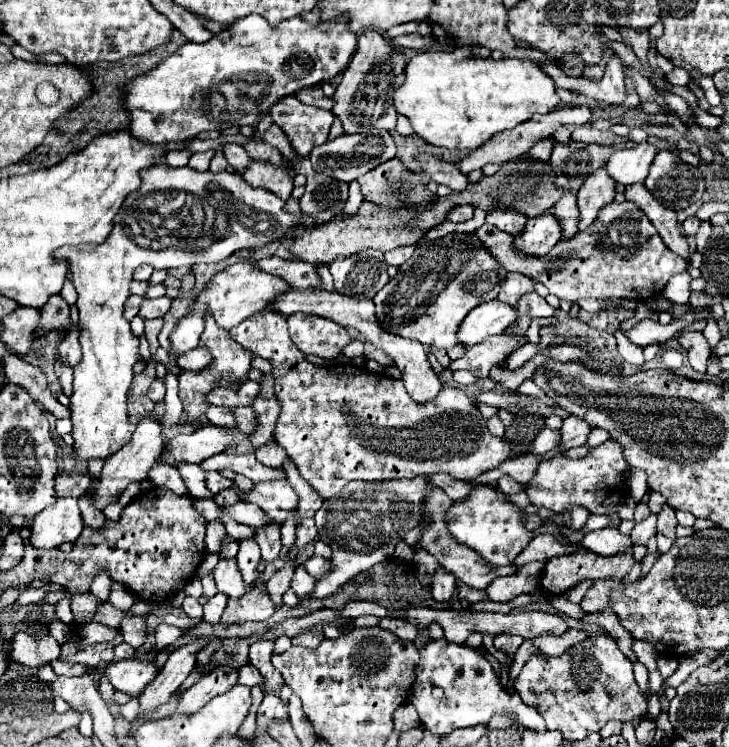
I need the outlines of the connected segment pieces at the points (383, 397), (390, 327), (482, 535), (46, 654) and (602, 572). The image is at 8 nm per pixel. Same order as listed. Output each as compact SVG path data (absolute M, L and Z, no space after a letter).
M256 313L254 317L242 321L238 327L230 329L230 335L244 349L270 361L274 367L274 395L280 401L280 415L274 425L274 441L286 451L286 455L298 467L300 475L314 487L314 491L318 491L322 499L336 497L340 489L354 479L386 481L446 473L458 481L470 481L516 455L512 443L498 439L488 431L480 411L460 389L442 387L432 403L418 405L410 399L402 381L396 381L384 373L370 373L364 367L356 367L352 363L336 363L328 367L308 363L304 353L292 345L286 329L286 317L280 313Z
M460 235L428 241L414 249L414 255L398 269L396 277L374 297L376 321L384 331L420 341L428 349L452 349L462 319L480 303L496 297L502 277L502 267L480 243L472 247Z
M488 485L476 487L468 499L454 503L446 515L446 525L456 541L466 543L470 549L480 553L484 561L496 567L512 565L516 555L522 553L532 539L530 531L522 525L522 511L516 505L498 499L496 489Z
M16 633L12 637L12 649L10 657L26 667L40 667L44 663L50 663L58 659L60 645L52 635L28 635L28 633Z
M576 551L550 559L542 571L540 587L548 595L564 595L584 579L624 579L632 565L632 553L600 557L592 551Z

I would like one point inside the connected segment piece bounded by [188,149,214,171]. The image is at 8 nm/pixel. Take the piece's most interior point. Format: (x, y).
(199, 161)

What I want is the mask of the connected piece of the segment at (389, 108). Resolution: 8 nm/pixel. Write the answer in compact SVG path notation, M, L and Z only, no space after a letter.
M364 31L358 37L358 49L342 75L342 83L336 87L332 113L342 121L344 133L362 133L368 127L392 131L396 127L396 109L392 103L394 79L404 73L406 61L400 51L396 51L388 39L376 31Z

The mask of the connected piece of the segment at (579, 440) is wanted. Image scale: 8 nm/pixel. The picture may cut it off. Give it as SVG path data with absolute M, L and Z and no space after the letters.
M566 417L564 425L560 429L560 435L562 435L560 437L560 447L562 447L562 451L584 445L588 433L590 433L590 425L586 425L586 421L582 421L578 417Z

